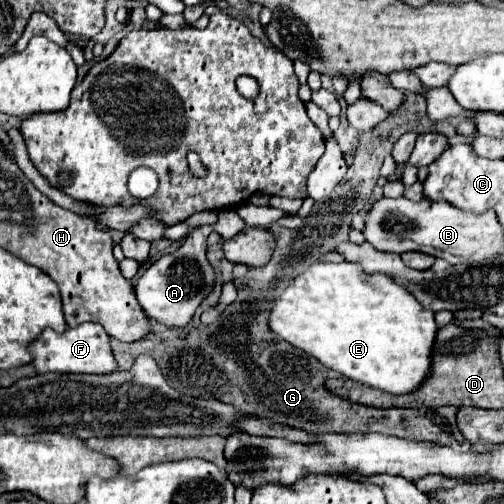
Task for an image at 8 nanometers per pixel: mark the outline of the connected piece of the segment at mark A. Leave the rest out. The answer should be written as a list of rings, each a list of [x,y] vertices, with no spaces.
[[[186,236],[186,242],[178,248],[178,252],[172,256],[162,256],[142,274],[136,284],[136,298],[146,316],[154,318],[156,322],[164,326],[186,326],[192,320],[194,310],[212,290],[214,282],[216,272],[206,260],[206,246],[198,240],[192,242],[192,238]]]

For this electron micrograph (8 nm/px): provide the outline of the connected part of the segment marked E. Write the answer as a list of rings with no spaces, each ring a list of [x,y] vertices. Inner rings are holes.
[[[316,262],[290,280],[272,304],[268,326],[278,338],[314,356],[326,368],[390,394],[412,392],[426,378],[426,372],[430,372],[430,348],[438,330],[434,312],[426,312],[406,288],[394,284],[388,276],[366,274],[352,262]]]

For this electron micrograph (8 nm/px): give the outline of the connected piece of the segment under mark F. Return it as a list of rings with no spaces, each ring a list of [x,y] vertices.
[[[94,322],[78,324],[62,334],[46,328],[30,346],[28,352],[32,354],[32,366],[38,374],[48,372],[74,372],[74,374],[108,374],[118,370],[116,360],[110,350],[110,336],[104,332],[102,326]]]

